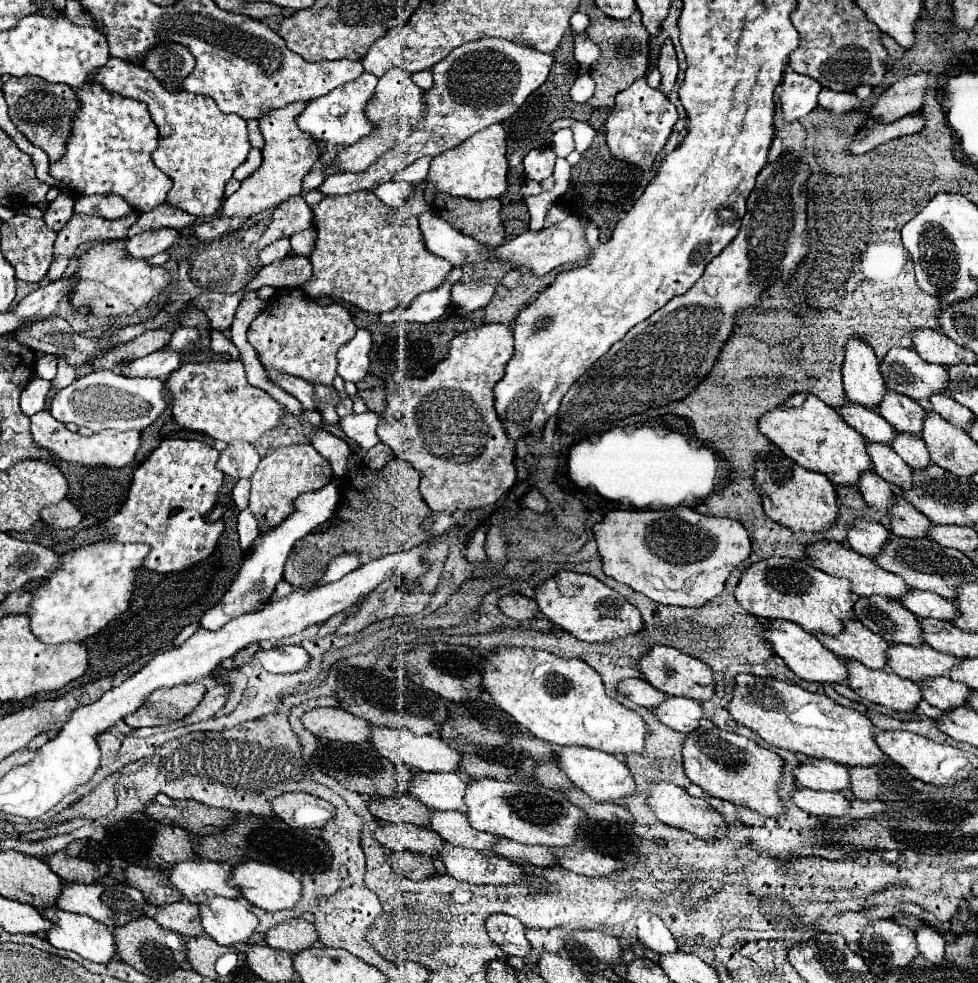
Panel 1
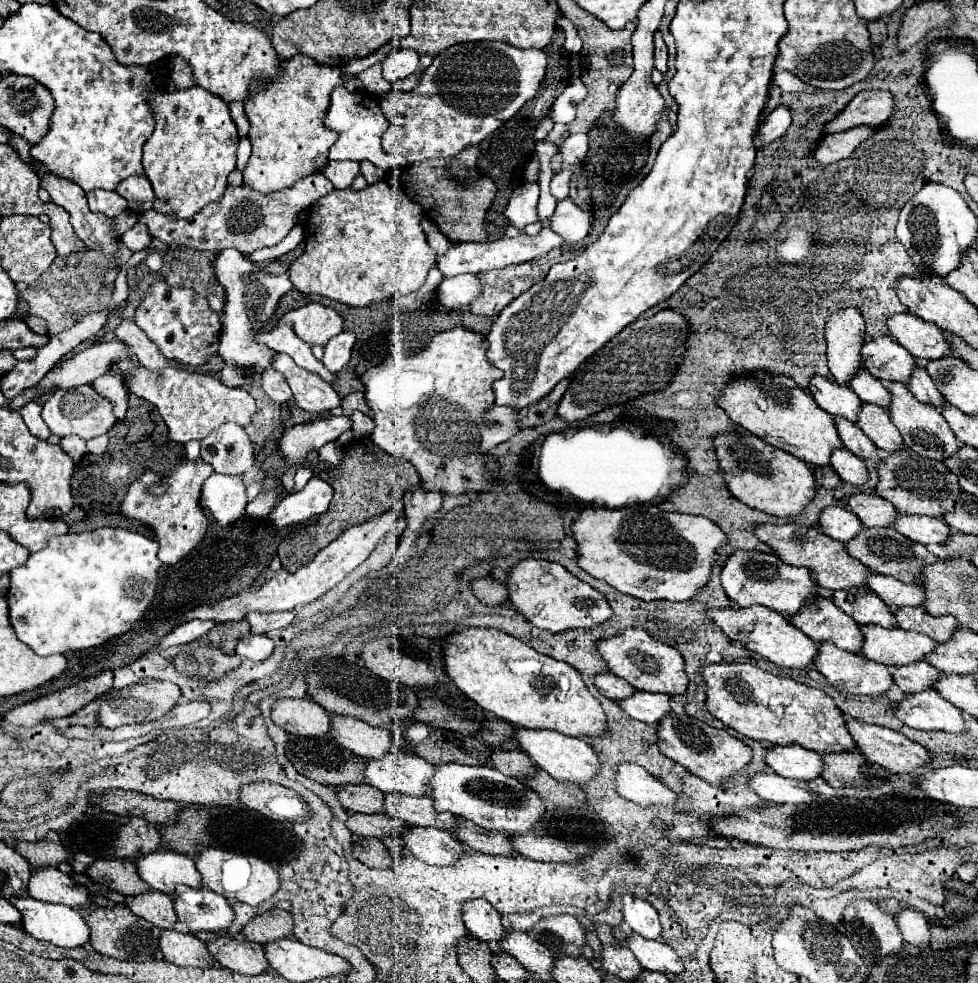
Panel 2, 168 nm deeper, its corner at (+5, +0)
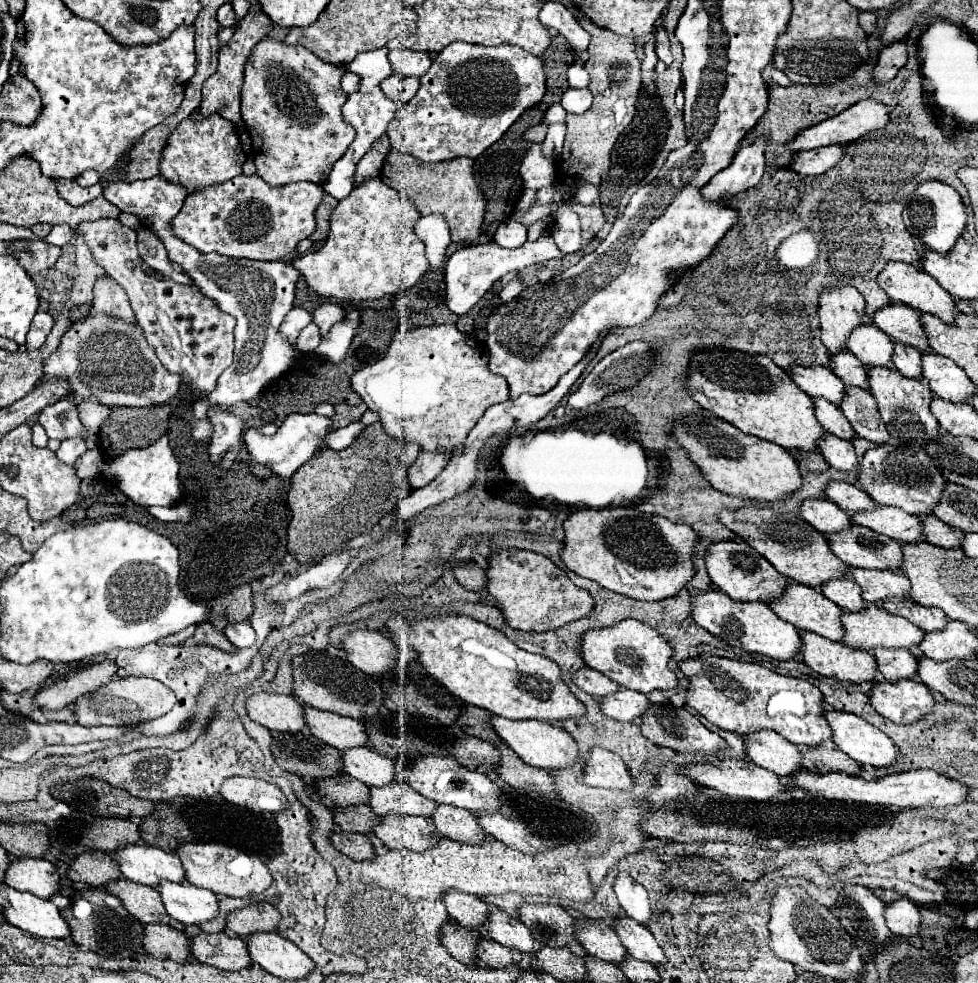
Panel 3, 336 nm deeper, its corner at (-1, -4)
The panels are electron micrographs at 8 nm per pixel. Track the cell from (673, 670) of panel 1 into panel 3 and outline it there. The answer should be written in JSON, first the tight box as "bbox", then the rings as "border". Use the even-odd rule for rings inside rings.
{"bbox":[580,619,678,693],"border":[[[624,619],[620,625],[588,631],[582,637],[580,651],[590,669],[604,673],[620,687],[634,689],[640,693],[652,693],[652,691],[670,691],[678,685],[676,673],[668,667],[674,649],[666,639],[660,637],[658,631],[636,619]]]}

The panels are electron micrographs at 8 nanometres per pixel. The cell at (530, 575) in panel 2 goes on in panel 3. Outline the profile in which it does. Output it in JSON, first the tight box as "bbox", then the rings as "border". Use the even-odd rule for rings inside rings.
{"bbox":[488,549,594,633],"border":[[[508,549],[490,557],[488,563],[488,593],[496,597],[500,611],[514,629],[542,633],[578,621],[594,609],[592,593],[576,587],[558,565],[540,553]]]}

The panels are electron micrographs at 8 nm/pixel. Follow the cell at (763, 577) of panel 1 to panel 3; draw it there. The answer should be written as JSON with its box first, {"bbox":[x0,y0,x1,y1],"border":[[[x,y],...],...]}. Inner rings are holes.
{"bbox":[706,541,790,601],"border":[[[722,541],[716,545],[710,545],[708,555],[706,555],[706,565],[708,565],[708,575],[712,579],[712,583],[724,591],[726,595],[730,595],[734,601],[778,601],[784,593],[786,587],[790,585],[790,581],[780,575],[774,565],[770,565],[770,561],[766,561],[766,557],[762,557],[756,549],[752,549],[746,543],[740,541]]]}

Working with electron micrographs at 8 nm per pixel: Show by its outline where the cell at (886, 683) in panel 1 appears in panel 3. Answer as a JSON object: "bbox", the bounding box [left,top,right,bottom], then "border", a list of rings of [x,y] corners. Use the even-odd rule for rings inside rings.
{"bbox":[802,633,878,685],"border":[[[804,633],[802,635],[802,661],[816,673],[820,673],[822,677],[828,677],[832,681],[838,683],[852,683],[852,685],[860,685],[860,683],[874,683],[878,679],[878,665],[874,655],[866,653],[866,651],[858,651],[858,649],[850,649],[848,645],[830,641],[826,637],[820,637],[816,633]]]}

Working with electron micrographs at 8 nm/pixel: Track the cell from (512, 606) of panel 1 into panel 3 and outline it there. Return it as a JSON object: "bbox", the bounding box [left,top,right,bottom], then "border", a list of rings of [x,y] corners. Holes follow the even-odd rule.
{"bbox":[454,563,488,591],"border":[[[466,563],[466,565],[458,565],[454,569],[454,575],[458,579],[460,585],[464,585],[468,591],[484,591],[488,587],[488,577],[486,577],[486,569],[482,569],[478,563]]]}

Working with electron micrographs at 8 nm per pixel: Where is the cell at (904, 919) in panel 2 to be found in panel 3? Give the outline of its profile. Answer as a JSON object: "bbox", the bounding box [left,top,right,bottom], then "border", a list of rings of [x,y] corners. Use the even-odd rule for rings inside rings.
{"bbox":[886,897,922,937],"border":[[[902,897],[886,907],[886,923],[894,935],[900,935],[900,937],[918,935],[920,923],[922,923],[920,907],[910,899]]]}

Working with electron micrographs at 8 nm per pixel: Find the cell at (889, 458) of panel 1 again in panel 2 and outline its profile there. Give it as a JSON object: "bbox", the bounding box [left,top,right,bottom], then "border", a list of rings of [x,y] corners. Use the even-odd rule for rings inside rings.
{"bbox":[834,417,880,463],"border":[[[834,417],[834,425],[846,449],[850,449],[860,459],[872,459],[874,463],[880,461],[876,445],[868,441],[868,437],[852,421],[844,421],[844,417]]]}

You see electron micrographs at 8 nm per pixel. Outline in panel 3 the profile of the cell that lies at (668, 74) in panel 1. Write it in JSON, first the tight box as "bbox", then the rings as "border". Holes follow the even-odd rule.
{"bbox":[656,27,672,65],"border":[[[660,27],[656,29],[656,55],[660,61],[664,61],[666,65],[672,63],[672,53],[670,53],[670,41],[668,41],[668,35],[666,31]]]}

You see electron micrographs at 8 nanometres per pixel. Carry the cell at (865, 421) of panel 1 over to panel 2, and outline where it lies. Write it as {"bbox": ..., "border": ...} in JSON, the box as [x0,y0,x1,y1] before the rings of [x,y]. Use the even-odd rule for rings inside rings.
{"bbox":[808,375,862,423],"border":[[[814,375],[810,379],[808,391],[812,393],[814,401],[830,415],[844,417],[844,419],[856,423],[856,413],[858,413],[862,401],[860,401],[860,397],[856,397],[856,393],[852,393],[850,387],[840,385],[834,379]]]}

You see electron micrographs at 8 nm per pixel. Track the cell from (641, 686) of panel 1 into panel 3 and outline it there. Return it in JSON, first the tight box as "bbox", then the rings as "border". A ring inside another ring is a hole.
{"bbox":[572,669,620,697],"border":[[[580,669],[578,673],[572,675],[572,681],[586,693],[590,693],[592,697],[606,697],[610,693],[620,691],[620,685],[606,679],[604,673],[598,673],[594,669]]]}

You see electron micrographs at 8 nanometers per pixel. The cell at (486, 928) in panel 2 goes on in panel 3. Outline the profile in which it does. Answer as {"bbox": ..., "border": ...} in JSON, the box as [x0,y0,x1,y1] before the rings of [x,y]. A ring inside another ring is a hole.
{"bbox":[444,891,490,929],"border":[[[450,891],[446,893],[444,901],[450,917],[466,929],[480,929],[486,923],[486,917],[490,913],[490,907],[482,899],[470,893]]]}

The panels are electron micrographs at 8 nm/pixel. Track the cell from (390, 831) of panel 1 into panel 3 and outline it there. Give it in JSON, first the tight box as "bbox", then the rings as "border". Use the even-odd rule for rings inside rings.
{"bbox":[334,805,382,835],"border":[[[360,805],[360,807],[336,809],[334,819],[336,819],[336,823],[340,825],[342,831],[370,835],[374,831],[374,827],[380,825],[382,817],[378,817],[372,809],[368,809],[368,805]]]}

